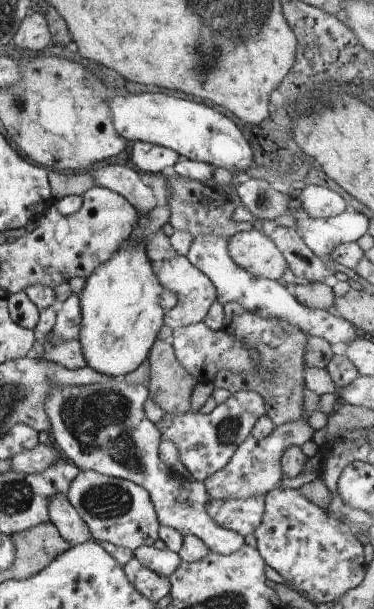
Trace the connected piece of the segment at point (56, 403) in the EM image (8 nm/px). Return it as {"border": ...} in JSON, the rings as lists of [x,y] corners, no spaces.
{"border":[[[118,378],[116,382],[78,386],[58,386],[45,400],[52,421],[52,436],[58,452],[81,471],[92,469],[109,477],[126,479],[143,486],[154,504],[161,526],[175,528],[182,536],[198,536],[211,552],[229,555],[244,546],[244,536],[222,528],[209,515],[209,491],[200,481],[178,478],[169,465],[158,458],[160,432],[144,416],[148,387]]]}

